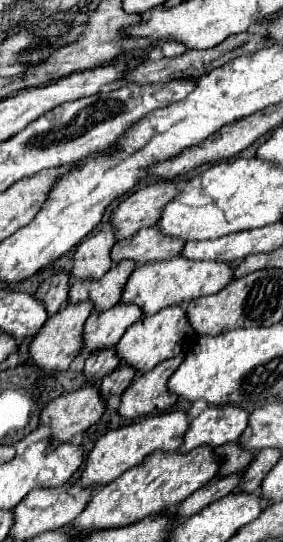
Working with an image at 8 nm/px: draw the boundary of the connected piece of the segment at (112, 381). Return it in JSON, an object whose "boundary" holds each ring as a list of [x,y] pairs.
{"boundary":[[[122,362],[112,374],[102,378],[102,382],[100,382],[102,396],[108,398],[110,394],[122,394],[134,376],[136,376],[136,370],[132,366],[128,366],[126,362]]]}

